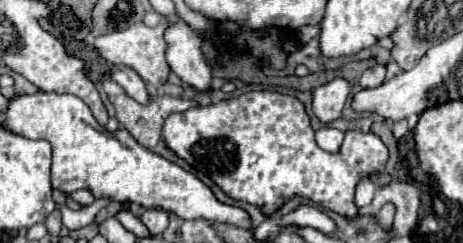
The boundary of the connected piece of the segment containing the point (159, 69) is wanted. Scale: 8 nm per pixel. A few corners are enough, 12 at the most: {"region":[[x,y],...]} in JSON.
{"region":[[140,21],[98,37],[108,63],[132,67],[162,87],[170,73],[166,25]]}

